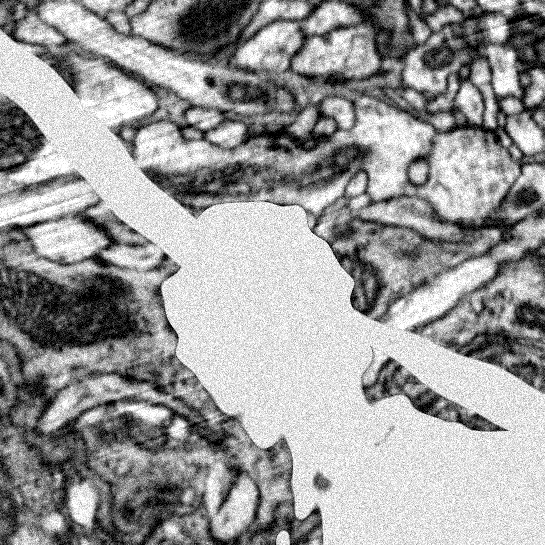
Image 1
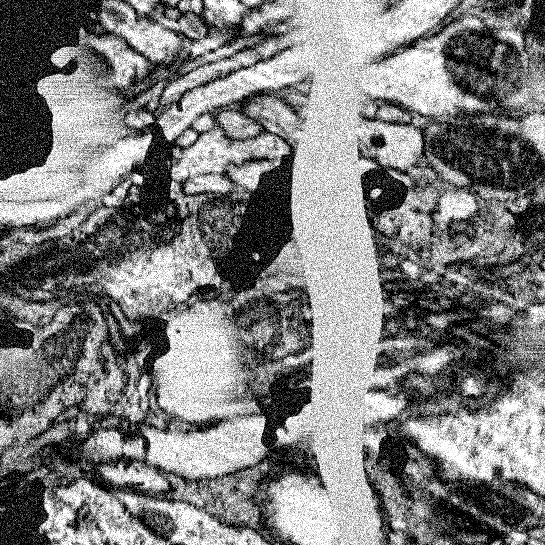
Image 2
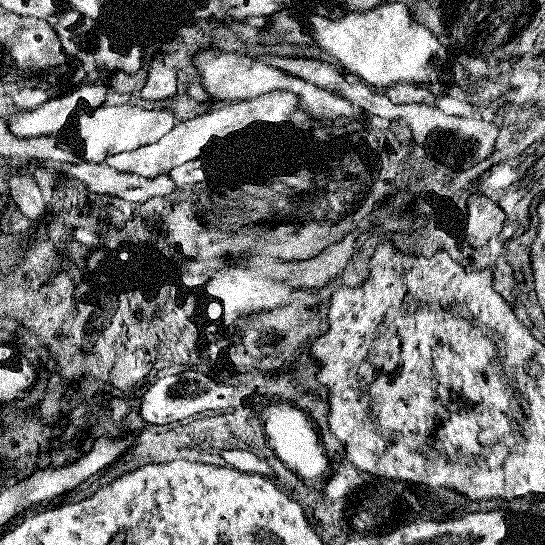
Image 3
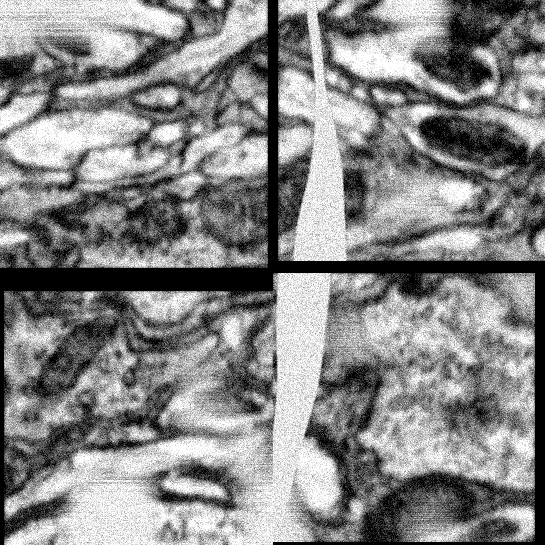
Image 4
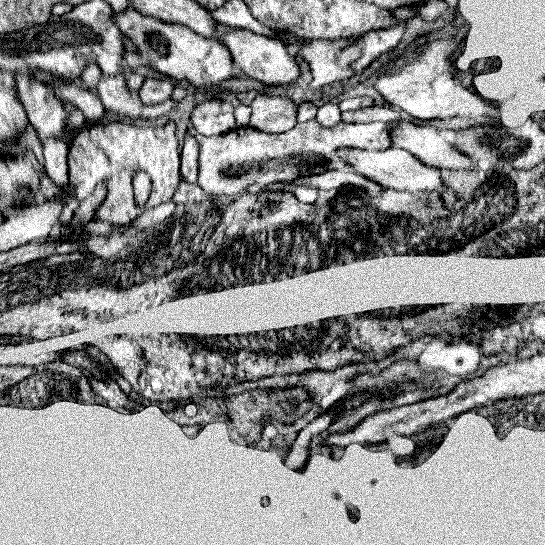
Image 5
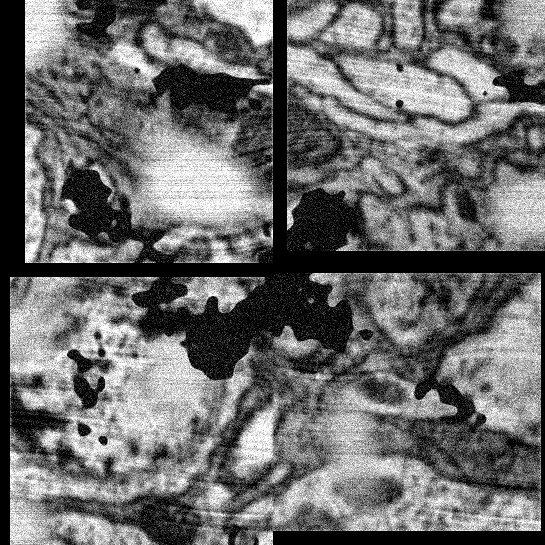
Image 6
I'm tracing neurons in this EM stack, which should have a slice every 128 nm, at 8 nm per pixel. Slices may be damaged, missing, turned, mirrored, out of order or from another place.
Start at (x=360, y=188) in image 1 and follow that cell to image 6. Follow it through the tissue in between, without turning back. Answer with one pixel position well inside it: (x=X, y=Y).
(x=407, y=8)

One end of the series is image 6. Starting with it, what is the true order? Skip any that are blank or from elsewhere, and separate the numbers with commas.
6, 3, 4, 2, 5, 1

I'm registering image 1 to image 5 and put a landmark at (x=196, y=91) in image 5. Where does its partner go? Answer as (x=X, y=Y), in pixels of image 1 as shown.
(x=359, y=82)

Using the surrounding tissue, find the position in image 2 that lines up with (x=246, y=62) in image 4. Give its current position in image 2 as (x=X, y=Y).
(x=207, y=70)

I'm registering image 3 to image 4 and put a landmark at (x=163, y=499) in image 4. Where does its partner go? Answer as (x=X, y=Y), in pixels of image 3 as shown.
(x=190, y=473)

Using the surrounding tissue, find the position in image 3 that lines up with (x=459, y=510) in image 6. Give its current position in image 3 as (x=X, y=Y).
(x=95, y=529)

